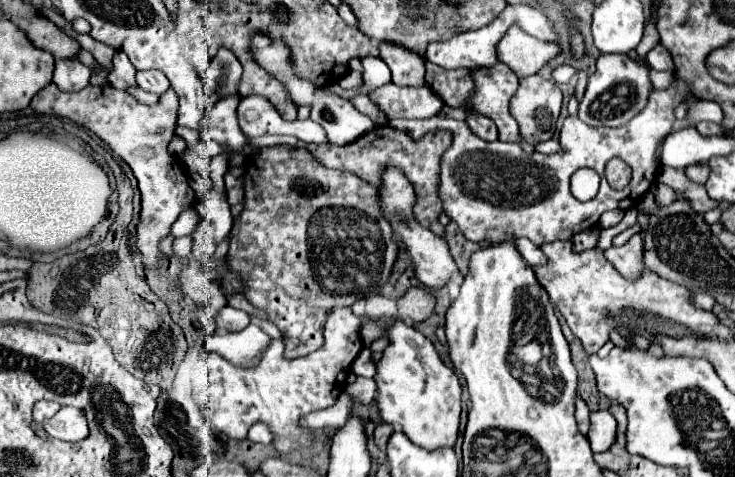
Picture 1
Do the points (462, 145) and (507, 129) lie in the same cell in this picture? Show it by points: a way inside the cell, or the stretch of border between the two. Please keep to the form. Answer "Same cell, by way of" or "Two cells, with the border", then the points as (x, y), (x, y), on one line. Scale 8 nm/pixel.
Two cells, with the border (498, 140), (507, 142), (518, 142), (521, 145), (521, 147), (523, 147), (525, 153), (527, 153), (528, 155), (533, 155), (536, 152)

